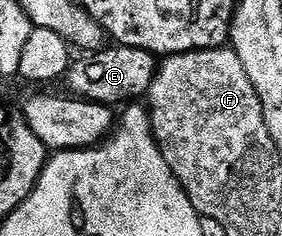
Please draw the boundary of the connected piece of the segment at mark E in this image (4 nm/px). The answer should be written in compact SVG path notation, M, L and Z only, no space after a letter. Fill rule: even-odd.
M107 45L101 51L82 53L71 62L70 70L64 76L71 96L87 99L93 103L129 104L141 97L149 96L150 86L158 72L159 56L144 49Z

